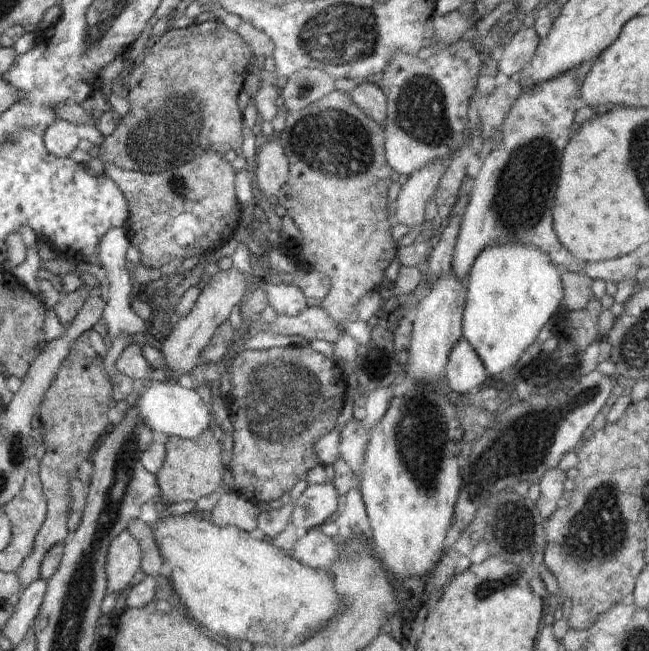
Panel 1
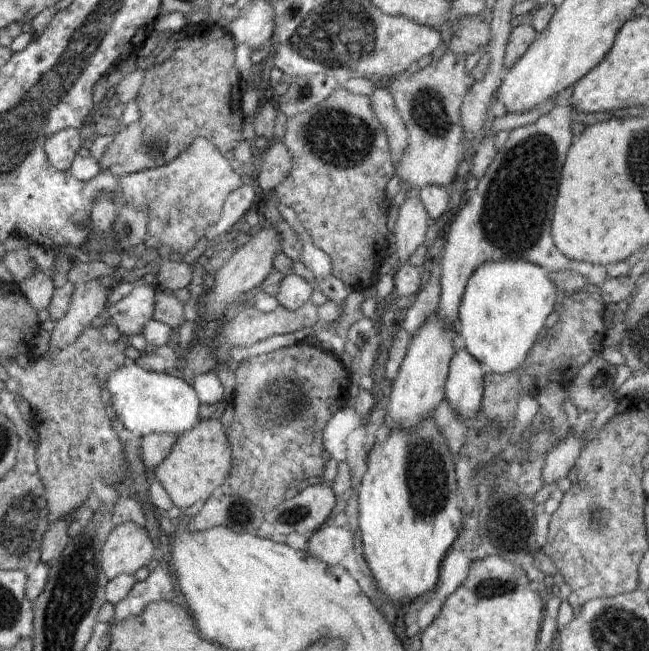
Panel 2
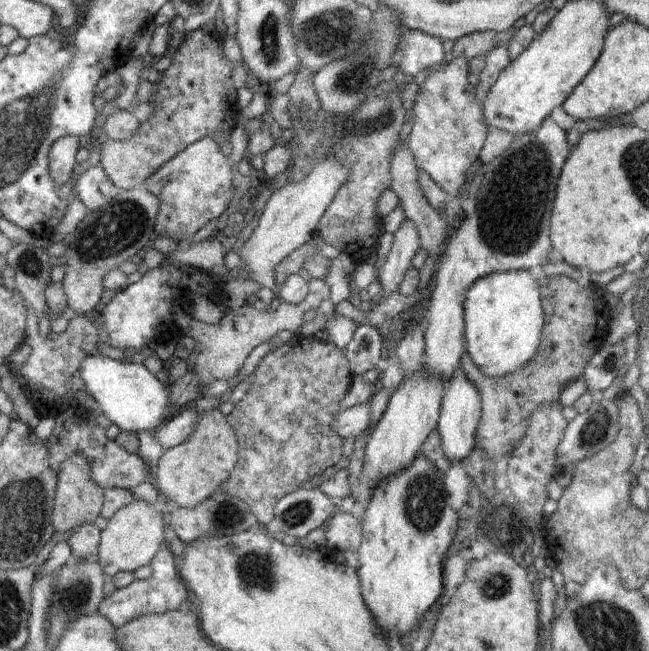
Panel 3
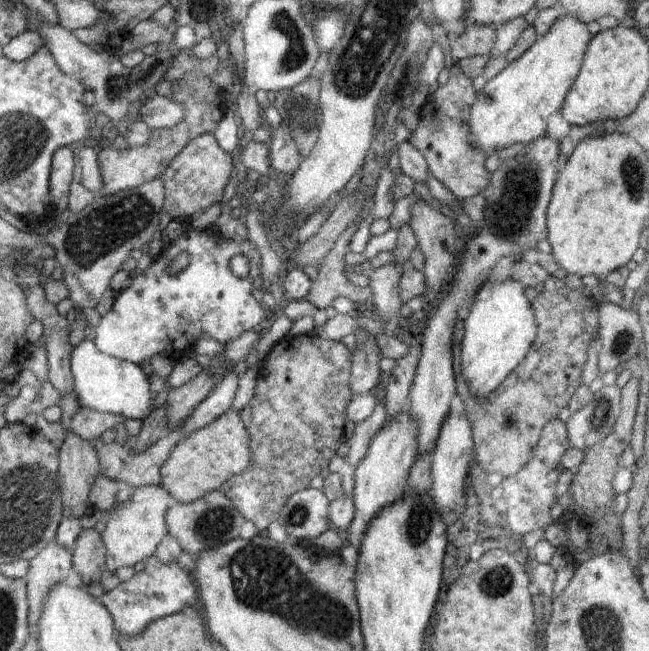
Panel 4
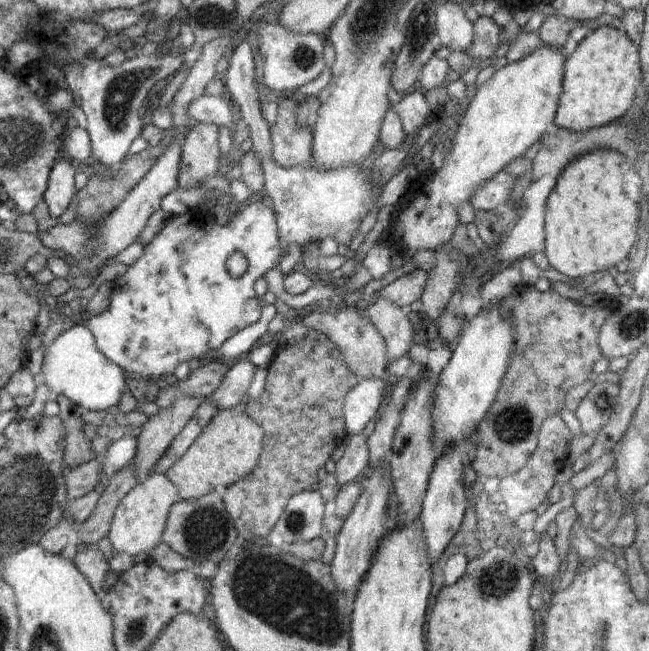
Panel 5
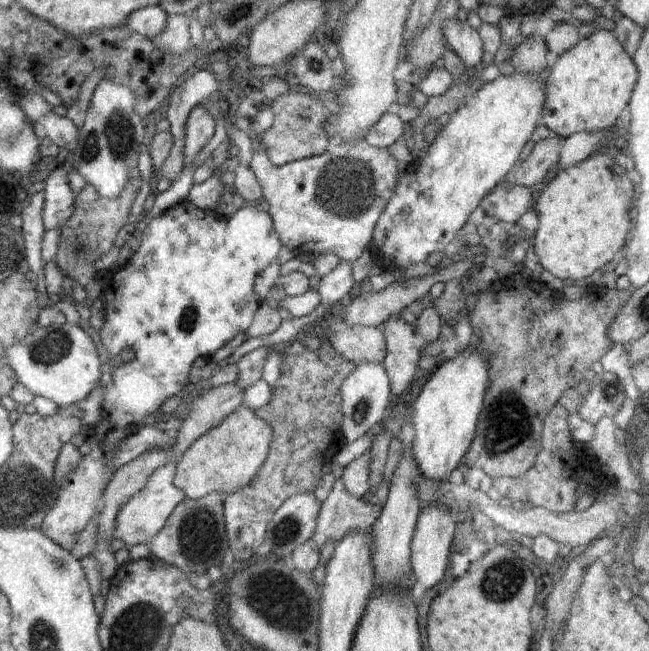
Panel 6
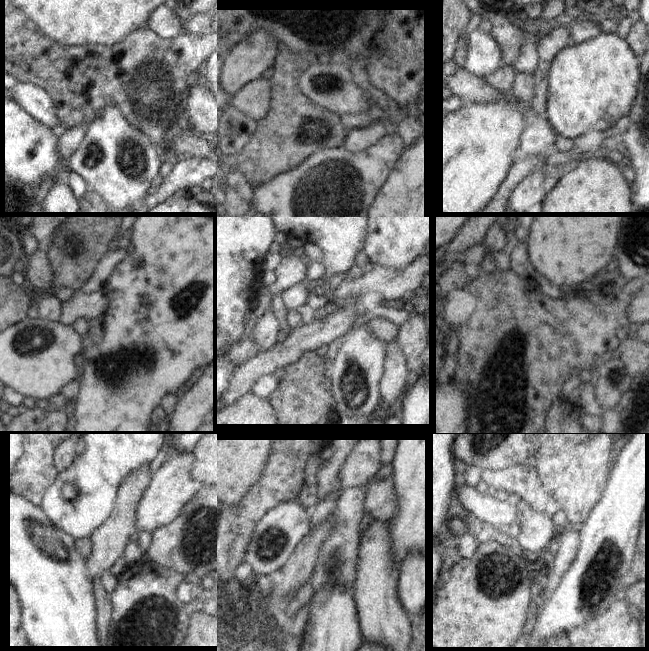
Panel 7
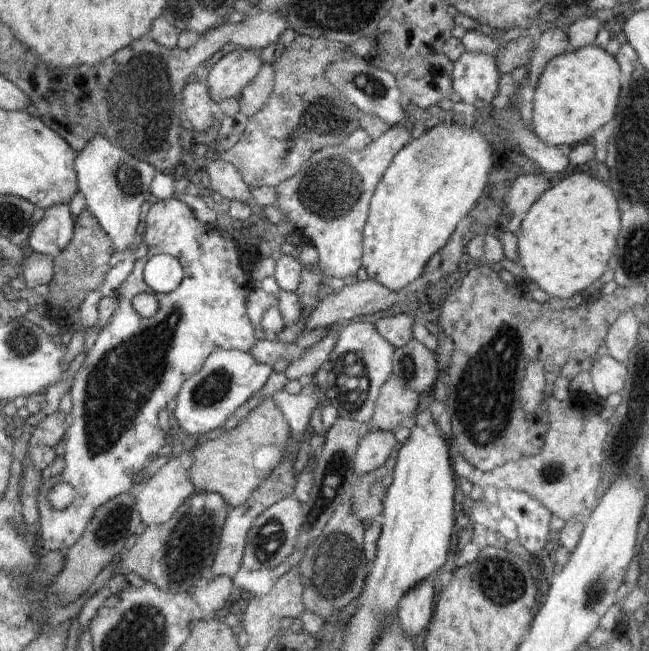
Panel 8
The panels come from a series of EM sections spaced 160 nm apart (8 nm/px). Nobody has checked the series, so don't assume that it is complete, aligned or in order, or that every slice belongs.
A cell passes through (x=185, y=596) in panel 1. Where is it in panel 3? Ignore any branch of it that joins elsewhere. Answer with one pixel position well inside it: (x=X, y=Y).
(x=278, y=604)

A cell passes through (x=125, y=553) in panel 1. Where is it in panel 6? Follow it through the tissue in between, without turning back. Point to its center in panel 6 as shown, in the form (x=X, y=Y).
(x=149, y=511)

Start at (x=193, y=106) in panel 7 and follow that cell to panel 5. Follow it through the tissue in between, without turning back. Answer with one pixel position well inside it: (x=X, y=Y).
(x=200, y=151)

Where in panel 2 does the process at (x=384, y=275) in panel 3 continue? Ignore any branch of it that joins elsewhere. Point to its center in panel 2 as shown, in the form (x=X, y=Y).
(x=413, y=220)

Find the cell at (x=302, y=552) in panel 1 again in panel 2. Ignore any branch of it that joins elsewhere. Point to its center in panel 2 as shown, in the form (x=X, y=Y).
(x=329, y=543)

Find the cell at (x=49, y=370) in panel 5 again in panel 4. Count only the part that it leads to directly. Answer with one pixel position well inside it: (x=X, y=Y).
(x=103, y=383)

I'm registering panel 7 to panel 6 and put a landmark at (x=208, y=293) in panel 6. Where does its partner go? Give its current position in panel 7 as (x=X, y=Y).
(x=204, y=290)

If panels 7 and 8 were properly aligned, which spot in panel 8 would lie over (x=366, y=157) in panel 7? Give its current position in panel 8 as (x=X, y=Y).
(x=375, y=148)

